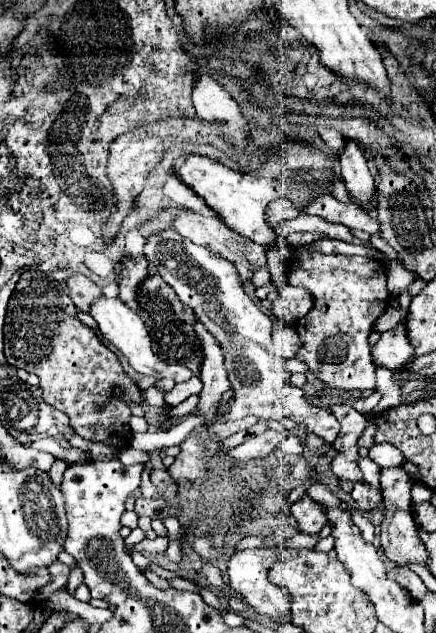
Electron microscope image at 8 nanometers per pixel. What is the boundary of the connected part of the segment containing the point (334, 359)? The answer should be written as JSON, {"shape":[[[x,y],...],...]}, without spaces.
{"shape":[[[309,249],[293,251],[297,271],[287,279],[291,285],[307,287],[315,299],[305,321],[299,319],[297,333],[301,349],[297,357],[309,365],[319,381],[337,389],[375,389],[375,365],[371,363],[369,335],[375,321],[389,303],[387,275],[377,259],[337,257]]]}

